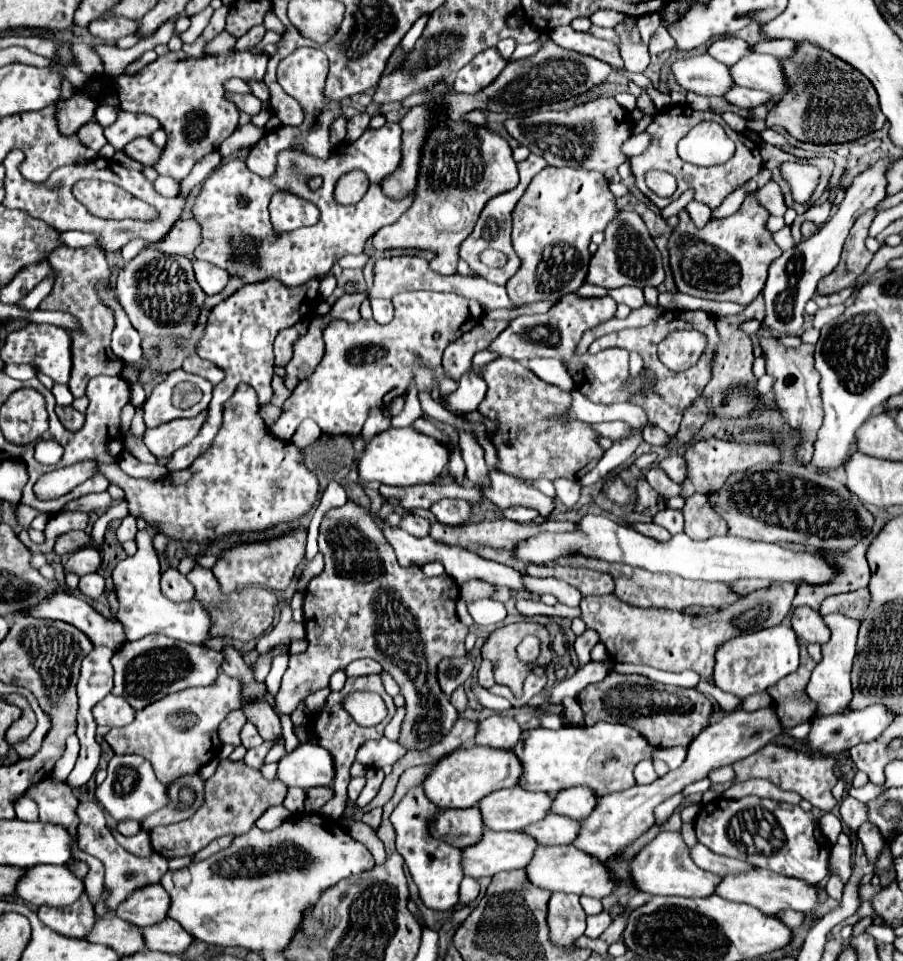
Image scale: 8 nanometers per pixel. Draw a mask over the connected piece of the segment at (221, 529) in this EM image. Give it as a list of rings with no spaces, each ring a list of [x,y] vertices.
[[[241,383],[232,397],[224,403],[224,425],[220,427],[220,433],[212,443],[212,449],[200,455],[188,469],[168,473],[168,477],[162,477],[158,481],[148,481],[148,479],[134,479],[126,475],[118,467],[118,463],[98,465],[95,461],[84,461],[42,475],[34,485],[34,493],[38,499],[58,499],[60,495],[70,493],[72,487],[76,487],[78,483],[101,472],[106,475],[110,483],[118,485],[126,493],[126,501],[130,503],[130,515],[134,515],[136,519],[142,517],[148,525],[156,525],[158,533],[170,539],[196,541],[196,543],[216,539],[216,535],[224,535],[230,531],[264,529],[280,521],[298,519],[312,507],[318,493],[318,479],[306,469],[306,465],[302,463],[302,451],[294,443],[286,443],[266,435],[266,423],[262,421],[258,411],[259,403],[255,390]]]

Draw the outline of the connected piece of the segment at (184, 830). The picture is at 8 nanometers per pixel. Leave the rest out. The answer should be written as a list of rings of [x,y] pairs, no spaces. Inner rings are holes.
[[[224,759],[220,761],[216,773],[206,781],[206,801],[204,807],[200,807],[192,819],[166,825],[166,827],[154,827],[150,833],[150,841],[156,853],[160,853],[166,859],[172,857],[182,857],[182,855],[194,855],[200,849],[204,849],[212,839],[234,833],[242,835],[246,833],[254,821],[272,805],[280,805],[284,801],[286,787],[280,785],[278,781],[266,785],[258,779],[258,771],[250,769],[244,765],[243,760],[230,761]]]

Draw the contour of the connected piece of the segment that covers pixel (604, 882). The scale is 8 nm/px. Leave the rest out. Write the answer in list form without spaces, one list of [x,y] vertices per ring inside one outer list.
[[[554,845],[554,847],[538,847],[536,853],[532,855],[532,861],[526,867],[526,877],[528,883],[546,889],[550,893],[554,891],[564,891],[564,893],[574,893],[574,895],[588,895],[602,899],[610,895],[614,889],[614,879],[608,871],[606,865],[602,865],[596,857],[574,849],[572,845]]]

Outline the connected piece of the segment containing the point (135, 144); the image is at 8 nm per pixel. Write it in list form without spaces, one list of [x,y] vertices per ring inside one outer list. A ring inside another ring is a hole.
[[[140,137],[136,141],[130,141],[124,149],[122,149],[130,159],[142,163],[142,165],[154,165],[160,159],[162,149],[156,147],[148,137]]]

